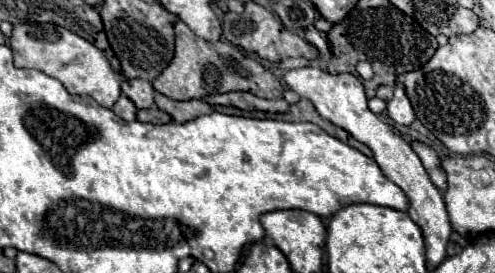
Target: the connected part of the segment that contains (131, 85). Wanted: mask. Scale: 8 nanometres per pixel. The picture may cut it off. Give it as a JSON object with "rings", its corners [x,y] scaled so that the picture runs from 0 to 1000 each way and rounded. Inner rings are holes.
{"rings":[[[248,289],[244,333],[248,333],[248,348],[257,348],[277,385],[277,399],[301,399],[301,392],[313,385],[313,370],[309,370],[313,326],[309,326],[309,311],[301,297]]]}

